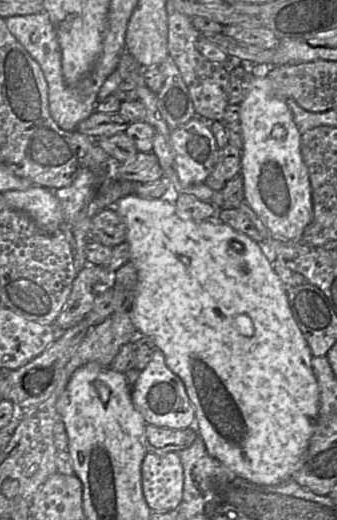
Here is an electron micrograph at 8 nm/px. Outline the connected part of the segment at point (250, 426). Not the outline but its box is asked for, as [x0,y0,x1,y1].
[107,194,320,486]

